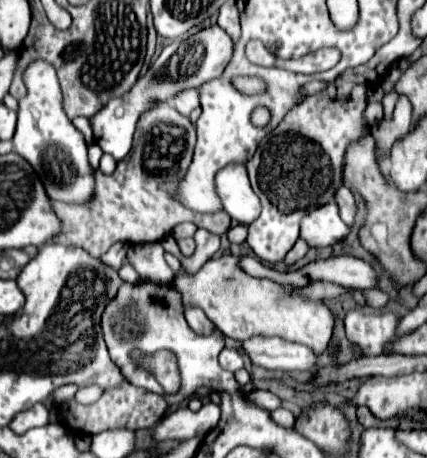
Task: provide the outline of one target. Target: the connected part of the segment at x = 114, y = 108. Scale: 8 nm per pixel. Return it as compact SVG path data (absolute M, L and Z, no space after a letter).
M210 26L182 42L168 44L158 56L158 60L148 68L148 72L140 76L138 82L124 96L112 98L98 114L90 118L94 142L102 148L104 154L110 154L116 162L120 162L132 148L132 136L144 112L154 108L156 102L170 102L184 90L200 88L204 82L220 78L226 64L230 62L230 56L232 56L232 38L220 26Z

